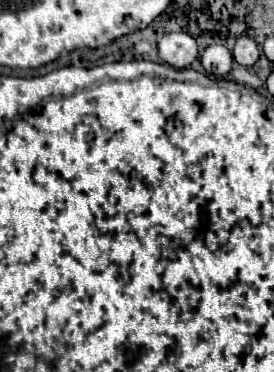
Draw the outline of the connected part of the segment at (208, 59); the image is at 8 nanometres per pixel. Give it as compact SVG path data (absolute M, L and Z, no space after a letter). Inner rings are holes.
M212 44L208 46L202 56L200 56L200 62L204 66L204 70L216 78L222 78L230 72L232 64L234 64L234 58L232 58L232 52L220 44Z

